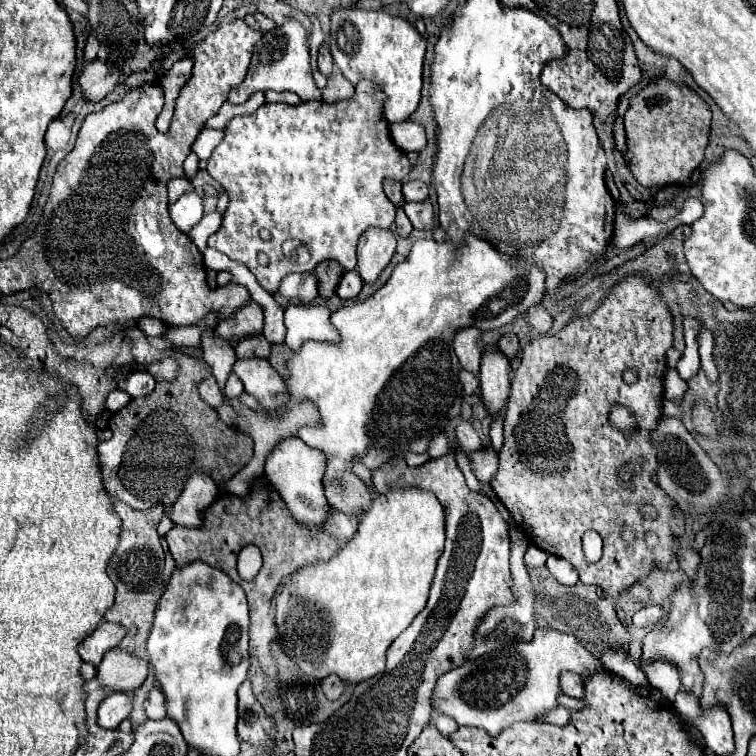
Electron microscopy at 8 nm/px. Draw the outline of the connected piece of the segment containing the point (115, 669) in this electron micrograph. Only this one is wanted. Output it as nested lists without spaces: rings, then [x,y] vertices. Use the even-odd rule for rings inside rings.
[[[113,648],[97,666],[95,684],[107,692],[135,692],[147,678],[149,666],[143,658]]]

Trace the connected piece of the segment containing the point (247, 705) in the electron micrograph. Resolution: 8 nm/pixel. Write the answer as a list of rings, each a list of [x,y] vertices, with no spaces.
[[[245,680],[239,688],[239,722],[237,722],[237,734],[241,740],[247,740],[255,746],[261,746],[263,750],[269,750],[273,746],[273,734],[275,726],[273,720],[265,714],[257,698],[251,690],[251,680]]]

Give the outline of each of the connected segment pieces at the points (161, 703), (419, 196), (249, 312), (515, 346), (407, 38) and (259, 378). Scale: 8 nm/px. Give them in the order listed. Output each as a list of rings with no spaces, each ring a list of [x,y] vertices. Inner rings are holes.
[[[151,688],[149,690],[147,702],[145,702],[145,714],[151,720],[161,720],[161,718],[167,716],[167,712],[165,712],[165,698],[163,698],[159,688]]]
[[[417,180],[405,182],[403,184],[403,196],[405,196],[405,202],[425,202],[429,196],[429,188]]]
[[[249,304],[245,308],[241,308],[231,320],[223,320],[219,322],[219,326],[215,328],[215,334],[221,336],[229,346],[237,346],[243,338],[249,336],[257,336],[263,330],[263,312],[257,304]]]
[[[509,332],[509,334],[505,334],[505,336],[499,340],[497,348],[499,348],[501,354],[505,354],[509,360],[513,360],[513,358],[517,356],[517,352],[519,352],[519,340],[517,340],[517,336],[515,336],[513,332]]]
[[[341,8],[331,16],[329,50],[333,54],[335,66],[341,74],[357,86],[361,80],[371,80],[385,92],[383,114],[389,124],[405,122],[417,110],[423,88],[423,62],[425,62],[425,38],[403,18],[395,18],[385,10],[361,10],[361,8]]]
[[[237,358],[233,372],[241,378],[245,392],[253,394],[265,410],[277,410],[287,402],[283,378],[263,358]]]

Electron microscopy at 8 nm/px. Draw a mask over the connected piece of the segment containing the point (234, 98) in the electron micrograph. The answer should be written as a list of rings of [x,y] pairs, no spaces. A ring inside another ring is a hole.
[[[287,18],[287,22],[283,26],[279,26],[277,30],[265,32],[261,42],[257,42],[255,50],[253,50],[253,58],[247,70],[245,80],[233,88],[229,94],[229,102],[231,104],[243,104],[245,100],[249,100],[255,92],[295,92],[303,102],[309,100],[323,100],[321,98],[321,90],[315,86],[315,80],[311,76],[311,64],[309,64],[309,46],[307,46],[307,34],[303,30],[303,26],[293,20]]]

